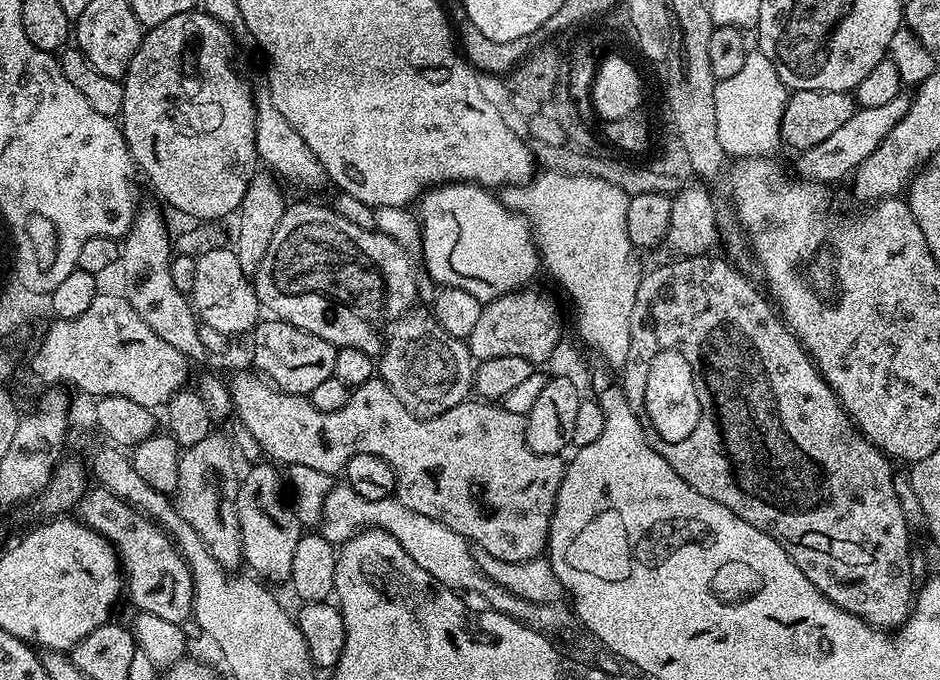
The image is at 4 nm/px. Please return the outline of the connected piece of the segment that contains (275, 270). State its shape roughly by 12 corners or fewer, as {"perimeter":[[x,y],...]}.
{"perimeter":[[285,207],[254,277],[275,319],[376,358],[415,305],[386,234]]}

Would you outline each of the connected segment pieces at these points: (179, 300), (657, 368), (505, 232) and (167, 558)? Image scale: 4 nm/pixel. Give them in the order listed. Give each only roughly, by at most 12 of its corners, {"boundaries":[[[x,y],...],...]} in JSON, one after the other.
{"boundaries":[[[141,207],[122,240],[124,294],[191,363],[207,359],[173,237]],[[682,350],[640,370],[642,430],[664,444],[686,436],[698,394]],[[479,184],[418,201],[424,268],[482,302],[533,283],[530,225]],[[108,488],[74,509],[120,557],[137,613],[179,625],[192,575],[171,536]]]}

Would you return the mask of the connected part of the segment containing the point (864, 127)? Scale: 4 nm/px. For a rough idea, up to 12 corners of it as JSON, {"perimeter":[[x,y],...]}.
{"perimeter":[[902,94],[857,107],[830,138],[797,155],[799,179],[832,186],[898,126]]}

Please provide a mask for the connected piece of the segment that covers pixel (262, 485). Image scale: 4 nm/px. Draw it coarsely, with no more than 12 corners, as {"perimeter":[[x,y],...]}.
{"perimeter":[[275,463],[243,473],[243,563],[287,581],[302,535]]}

